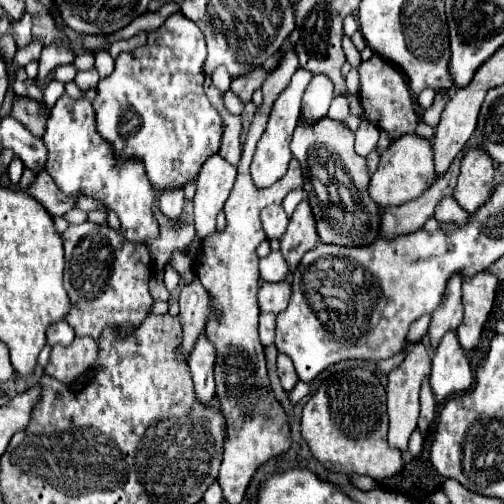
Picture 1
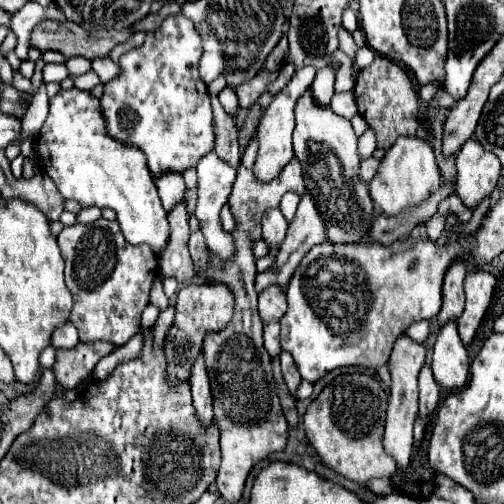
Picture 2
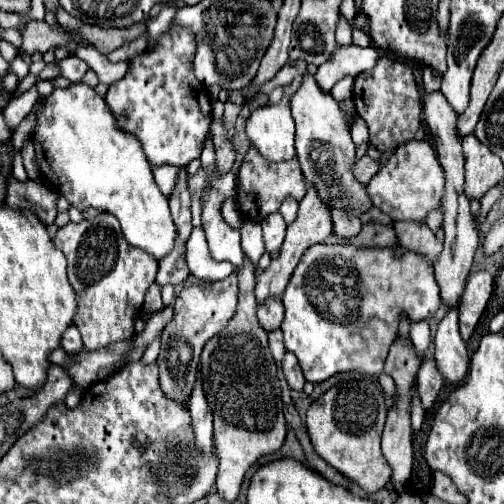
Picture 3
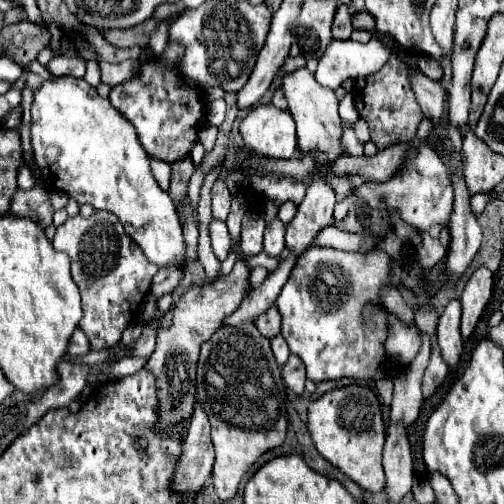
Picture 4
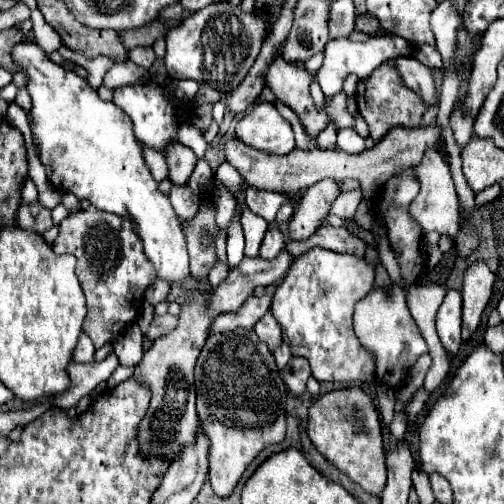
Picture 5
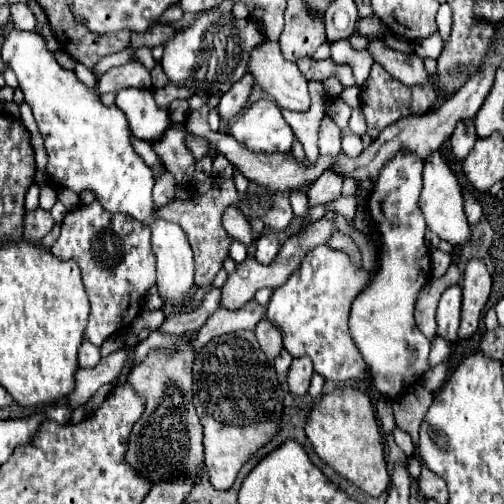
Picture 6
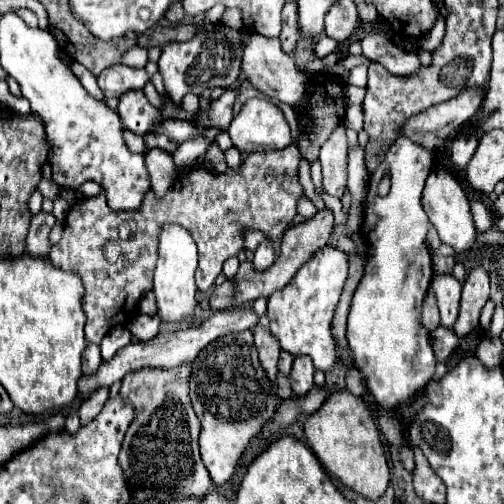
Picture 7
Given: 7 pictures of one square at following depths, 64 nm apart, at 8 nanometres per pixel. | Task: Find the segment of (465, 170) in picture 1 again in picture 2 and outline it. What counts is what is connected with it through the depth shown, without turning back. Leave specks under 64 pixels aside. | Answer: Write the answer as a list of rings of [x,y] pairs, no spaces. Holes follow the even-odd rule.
[[[468,140],[456,156],[458,160],[458,182],[456,194],[466,208],[474,210],[484,198],[488,198],[500,178],[500,160],[480,148],[476,140]]]

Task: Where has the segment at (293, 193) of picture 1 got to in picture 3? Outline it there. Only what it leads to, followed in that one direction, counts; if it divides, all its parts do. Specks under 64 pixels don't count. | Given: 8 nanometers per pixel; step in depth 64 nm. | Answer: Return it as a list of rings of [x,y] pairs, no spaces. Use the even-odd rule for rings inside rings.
[[[290,196],[290,198],[284,198],[284,202],[282,202],[282,216],[284,216],[284,220],[290,224],[290,222],[294,222],[294,218],[296,218],[296,212],[298,212],[298,204],[296,204],[296,200]]]

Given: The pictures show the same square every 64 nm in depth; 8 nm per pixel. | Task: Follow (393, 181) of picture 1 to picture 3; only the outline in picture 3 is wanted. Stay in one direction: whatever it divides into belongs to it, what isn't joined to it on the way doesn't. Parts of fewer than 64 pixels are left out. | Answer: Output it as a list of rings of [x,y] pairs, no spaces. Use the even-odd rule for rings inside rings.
[[[408,140],[390,154],[390,158],[382,164],[380,172],[366,188],[372,204],[388,214],[394,222],[424,222],[430,210],[440,208],[440,200],[444,196],[444,170],[440,168],[436,152],[426,140]]]

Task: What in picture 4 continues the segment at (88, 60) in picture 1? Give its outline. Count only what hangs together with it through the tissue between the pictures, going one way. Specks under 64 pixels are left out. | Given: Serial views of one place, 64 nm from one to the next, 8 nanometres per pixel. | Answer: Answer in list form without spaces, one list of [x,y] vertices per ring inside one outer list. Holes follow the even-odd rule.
[[[56,54],[48,64],[46,64],[48,72],[54,76],[74,76],[74,78],[82,78],[86,72],[86,62],[78,56],[60,56]]]

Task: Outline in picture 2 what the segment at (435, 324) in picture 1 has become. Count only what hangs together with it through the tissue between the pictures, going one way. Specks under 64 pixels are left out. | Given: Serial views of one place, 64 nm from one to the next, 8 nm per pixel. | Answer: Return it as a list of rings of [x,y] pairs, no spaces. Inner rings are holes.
[[[454,262],[448,268],[448,272],[444,276],[444,290],[442,290],[444,304],[442,304],[442,310],[436,316],[438,326],[444,326],[448,320],[458,320],[460,318],[460,312],[464,310],[464,290],[462,290],[462,284],[464,284],[466,270],[468,268],[466,268],[464,262]]]

